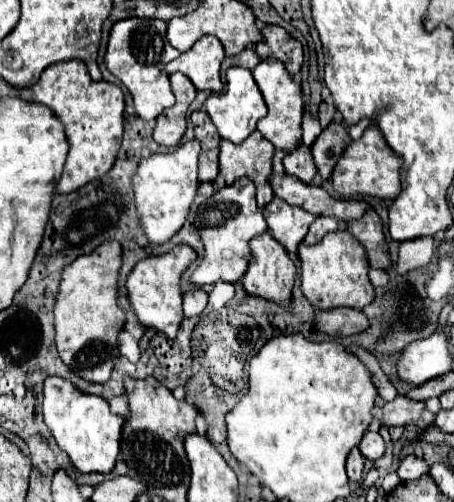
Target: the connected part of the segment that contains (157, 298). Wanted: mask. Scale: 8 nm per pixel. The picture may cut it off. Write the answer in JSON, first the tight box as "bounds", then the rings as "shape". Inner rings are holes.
{"bounds":[126,245,196,337],"shape":[[[176,245],[172,251],[146,257],[134,265],[126,279],[126,291],[128,291],[128,301],[130,309],[136,313],[138,321],[144,327],[152,327],[156,331],[162,331],[166,337],[174,337],[184,313],[182,313],[182,295],[180,295],[180,275],[184,269],[196,259],[196,253],[188,245]]]}

